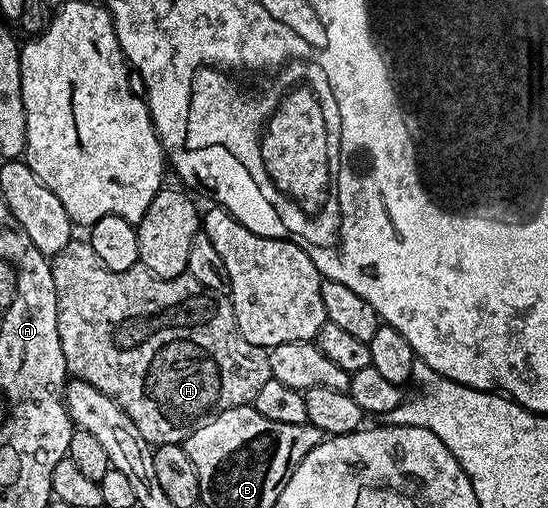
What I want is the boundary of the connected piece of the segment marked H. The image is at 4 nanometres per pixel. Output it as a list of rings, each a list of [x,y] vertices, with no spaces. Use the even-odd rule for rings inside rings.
[[[73,238],[67,243],[65,250],[61,250],[51,260],[51,284],[57,286],[57,298],[59,299],[57,302],[57,334],[61,334],[61,350],[65,354],[68,373],[76,380],[84,380],[97,386],[97,390],[101,390],[101,394],[113,398],[113,402],[117,402],[117,406],[121,406],[121,410],[125,410],[125,414],[129,414],[133,426],[137,426],[137,430],[141,430],[141,438],[145,438],[147,443],[152,446],[183,444],[203,421],[210,420],[230,408],[254,405],[261,386],[265,386],[265,382],[271,380],[268,349],[253,346],[253,342],[249,342],[241,334],[241,330],[237,326],[237,318],[233,314],[230,295],[214,292],[201,286],[201,282],[197,282],[197,278],[186,274],[177,278],[161,278],[154,276],[149,269],[142,266],[114,272],[104,266],[101,258],[97,258],[90,242],[86,239]]]

